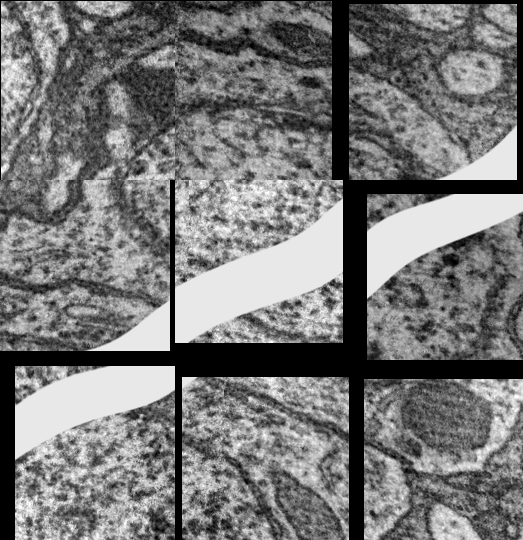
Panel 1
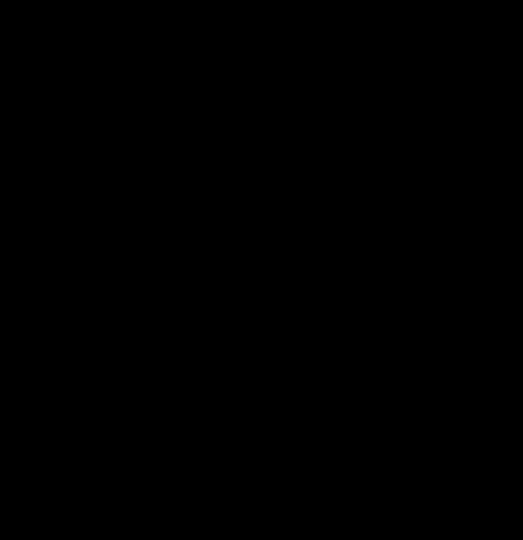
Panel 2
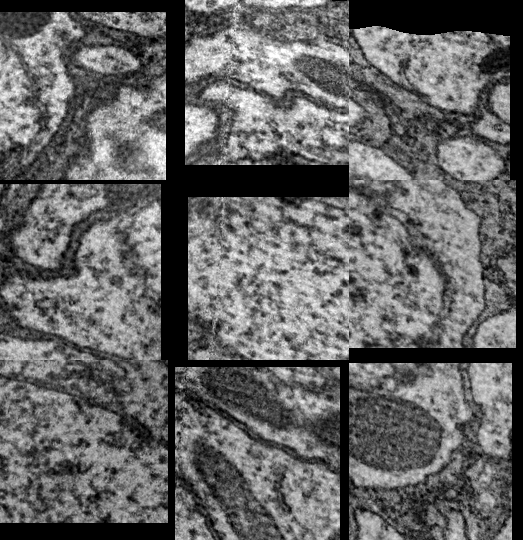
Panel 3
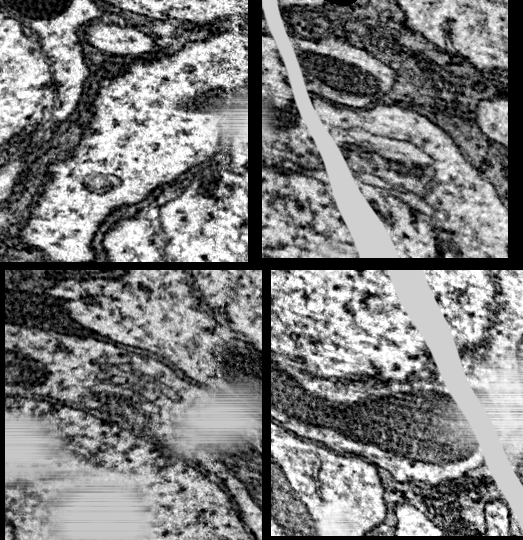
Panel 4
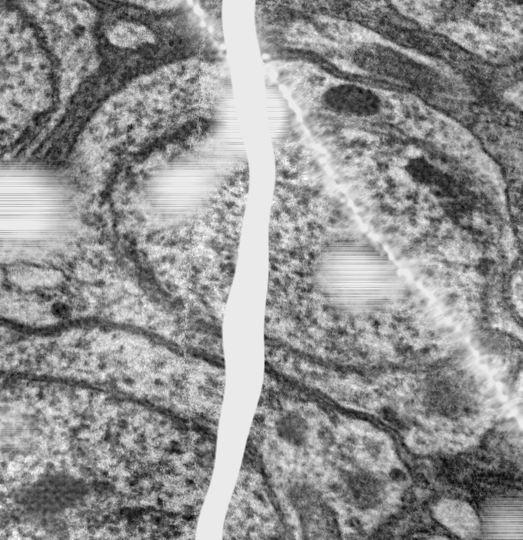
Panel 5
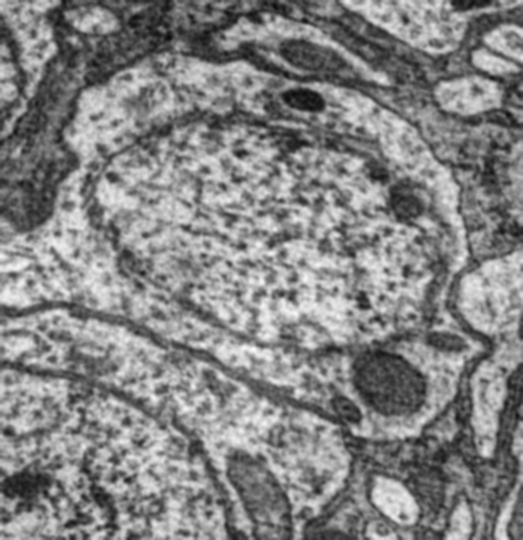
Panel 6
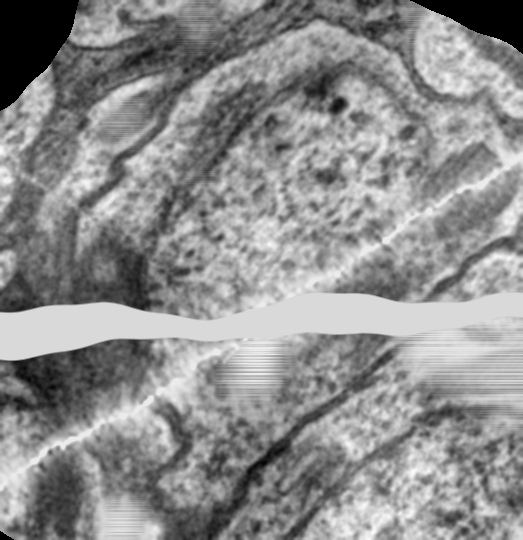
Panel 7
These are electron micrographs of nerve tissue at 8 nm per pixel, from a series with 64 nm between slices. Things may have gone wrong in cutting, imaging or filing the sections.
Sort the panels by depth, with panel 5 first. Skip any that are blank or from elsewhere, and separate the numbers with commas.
5, 6, 1, 7, 3, 4

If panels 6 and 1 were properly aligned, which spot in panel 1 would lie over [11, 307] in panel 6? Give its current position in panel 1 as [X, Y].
[32, 287]

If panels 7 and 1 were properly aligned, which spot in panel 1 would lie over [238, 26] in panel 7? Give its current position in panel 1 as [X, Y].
[430, 79]

